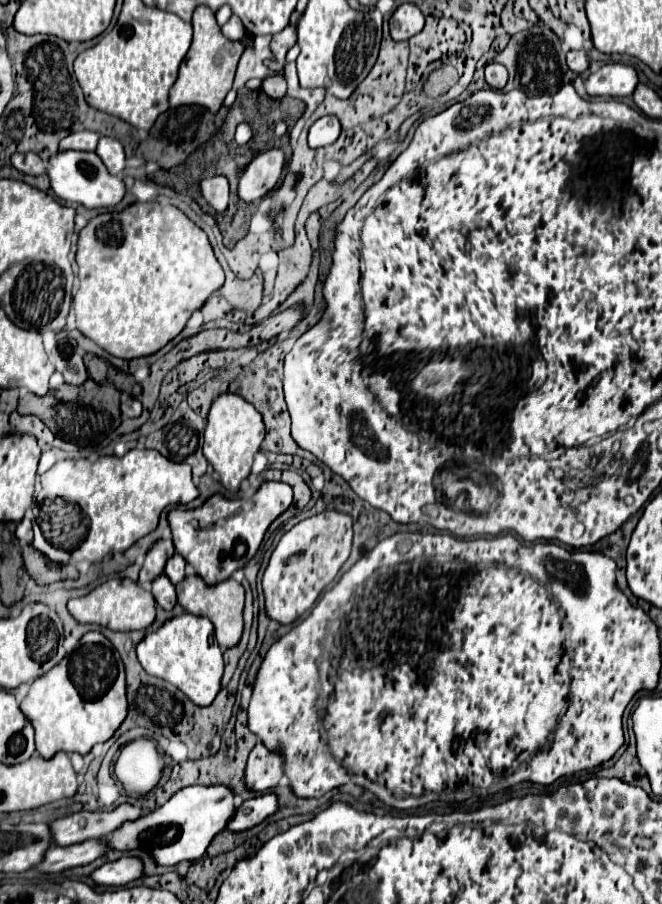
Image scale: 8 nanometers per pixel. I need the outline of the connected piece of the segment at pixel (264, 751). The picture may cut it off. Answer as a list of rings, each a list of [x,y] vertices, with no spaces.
[[[257,743],[249,755],[245,783],[249,789],[267,791],[279,785],[283,779],[283,755],[269,751],[263,743]]]

